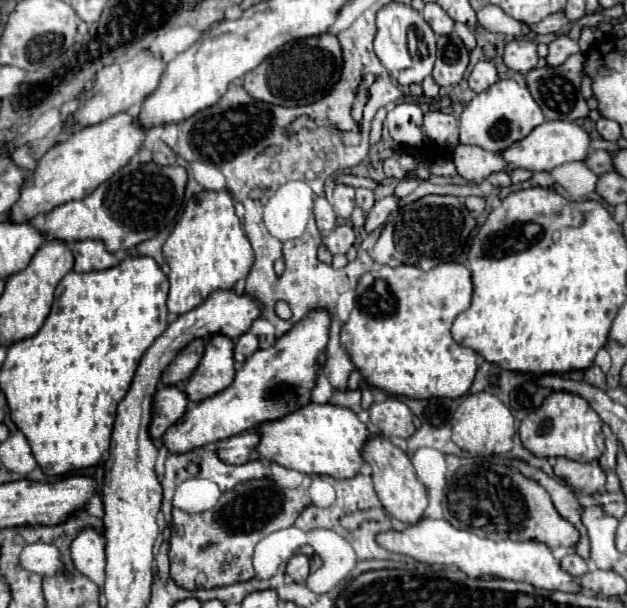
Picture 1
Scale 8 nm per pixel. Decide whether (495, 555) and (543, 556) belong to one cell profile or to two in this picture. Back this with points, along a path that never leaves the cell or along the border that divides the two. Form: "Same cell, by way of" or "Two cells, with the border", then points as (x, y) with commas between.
Same cell, by way of (518, 558)

